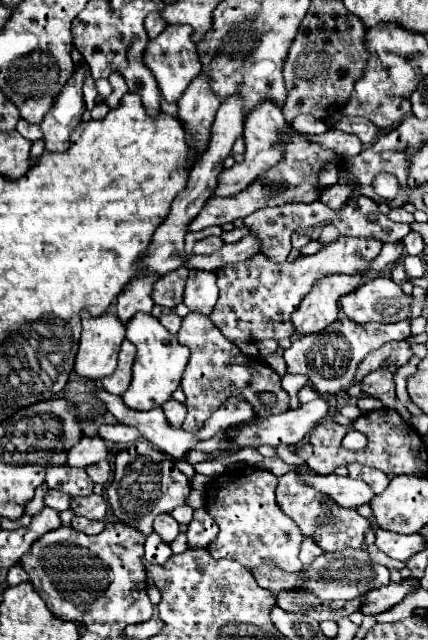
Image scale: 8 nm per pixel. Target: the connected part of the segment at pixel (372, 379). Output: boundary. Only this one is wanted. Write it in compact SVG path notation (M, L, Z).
M373 370L371 374L367 374L367 376L363 378L363 394L381 400L383 406L389 406L389 408L397 410L397 412L409 422L411 414L409 414L407 408L397 400L393 374L391 374L389 370Z

